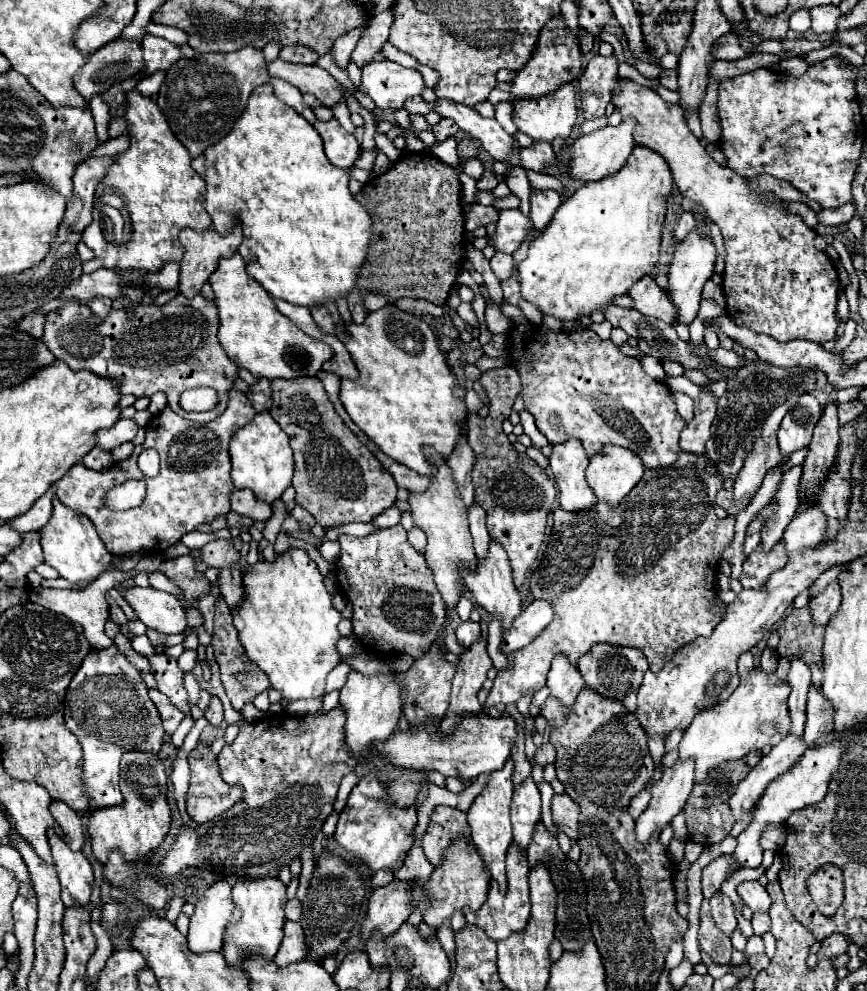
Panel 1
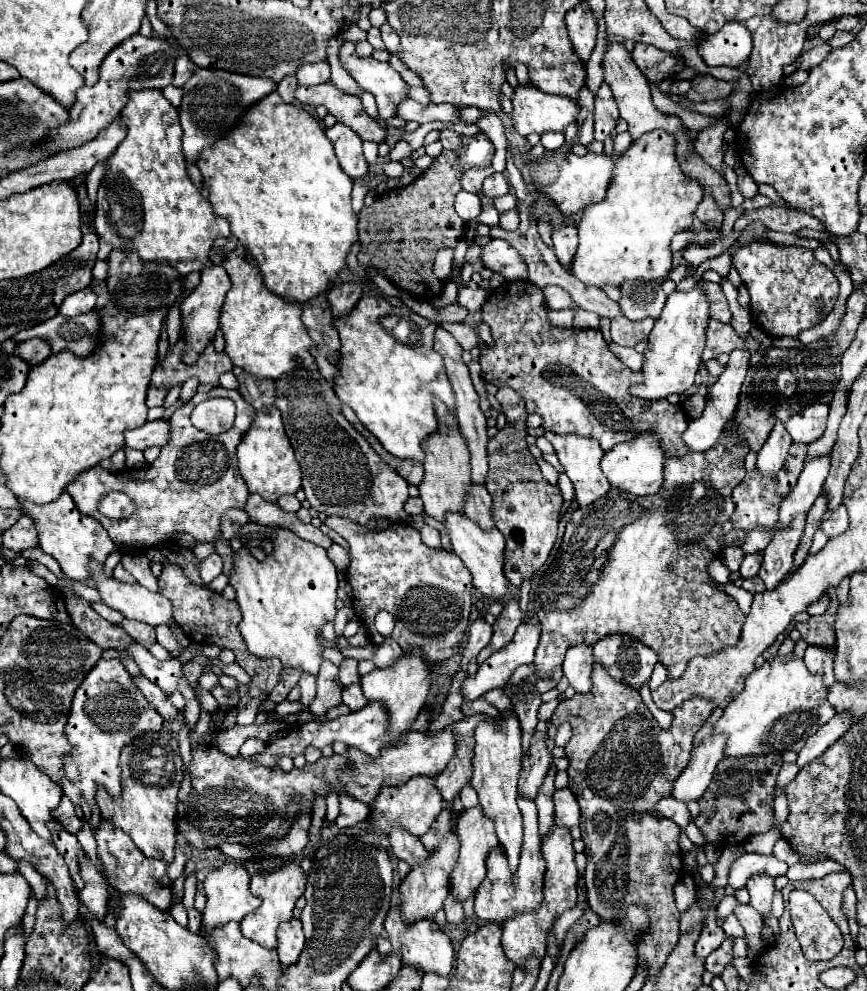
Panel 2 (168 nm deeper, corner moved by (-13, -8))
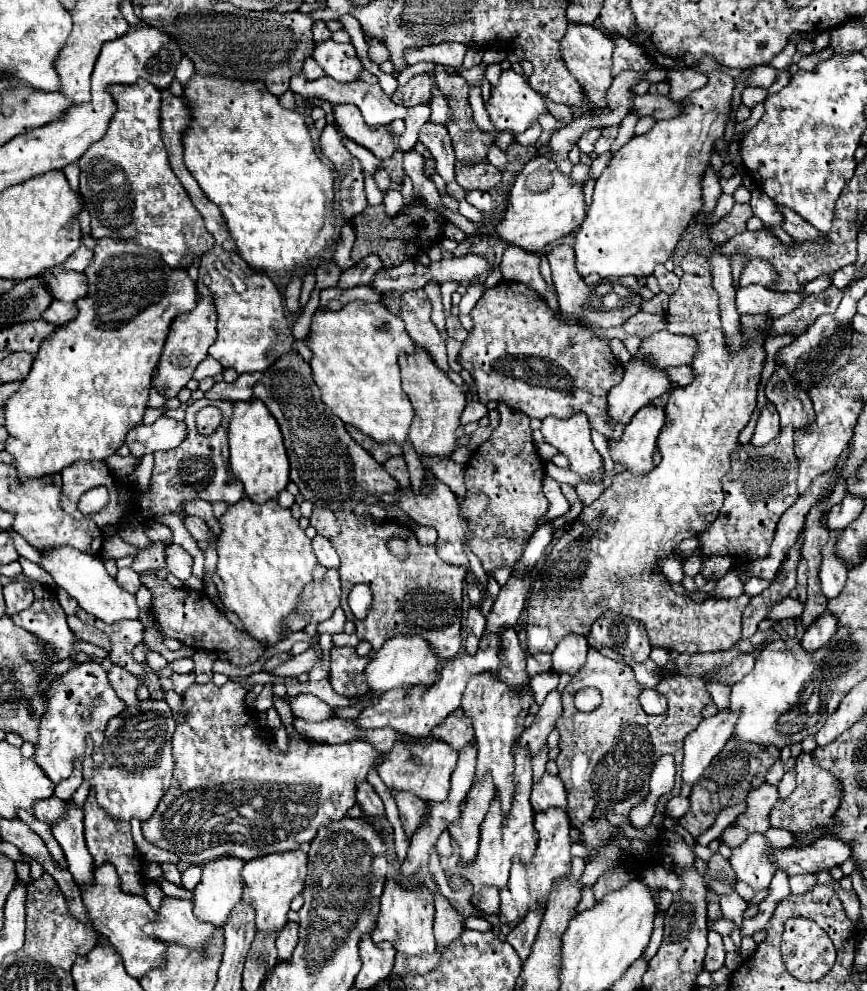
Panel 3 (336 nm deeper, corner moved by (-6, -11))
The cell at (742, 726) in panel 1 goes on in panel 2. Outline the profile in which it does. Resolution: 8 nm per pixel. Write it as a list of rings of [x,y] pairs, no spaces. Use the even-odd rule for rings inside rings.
[[[795,655],[775,657],[765,661],[763,667],[755,669],[747,677],[745,689],[723,709],[723,715],[713,725],[711,735],[727,735],[723,755],[733,759],[769,755],[771,751],[799,753],[807,737],[811,737],[833,715],[835,711],[827,701],[827,687],[821,677],[813,677],[805,669],[803,659]]]

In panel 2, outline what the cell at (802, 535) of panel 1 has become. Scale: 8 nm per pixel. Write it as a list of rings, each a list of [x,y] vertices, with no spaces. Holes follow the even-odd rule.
[[[843,505],[837,507],[837,509],[833,511],[833,515],[821,523],[821,529],[823,529],[823,533],[825,533],[829,539],[845,533],[847,527],[849,527],[849,517],[847,517],[847,511],[845,511]]]

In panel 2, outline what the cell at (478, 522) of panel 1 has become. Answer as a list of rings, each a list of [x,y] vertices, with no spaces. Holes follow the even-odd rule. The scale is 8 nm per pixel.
[[[471,485],[473,493],[469,493],[469,501],[465,503],[465,515],[475,521],[483,531],[491,531],[495,527],[493,519],[493,501],[487,493],[485,485]]]

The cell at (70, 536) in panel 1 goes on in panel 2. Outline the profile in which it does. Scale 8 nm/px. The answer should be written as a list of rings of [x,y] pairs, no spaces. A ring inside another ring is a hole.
[[[65,491],[57,501],[49,505],[21,505],[27,515],[31,515],[39,529],[39,547],[51,549],[45,551],[47,555],[55,557],[61,565],[63,573],[73,581],[85,581],[89,577],[89,565],[91,561],[105,563],[105,559],[117,551],[109,535],[105,533],[105,527],[99,521],[93,521],[91,517],[85,517],[77,513],[77,507],[73,505],[73,499]]]

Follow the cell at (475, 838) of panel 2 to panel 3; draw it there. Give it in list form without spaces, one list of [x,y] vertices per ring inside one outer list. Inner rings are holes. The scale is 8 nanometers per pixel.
[[[490,774],[484,776],[478,784],[474,784],[466,796],[464,810],[456,822],[450,824],[450,834],[452,838],[458,840],[460,844],[460,858],[464,862],[470,862],[476,852],[478,852],[478,842],[480,842],[480,824],[484,816],[488,814],[490,802],[496,794],[494,782],[490,780]]]

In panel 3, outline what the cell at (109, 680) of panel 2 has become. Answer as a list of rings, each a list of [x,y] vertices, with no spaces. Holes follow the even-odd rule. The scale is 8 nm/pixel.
[[[84,662],[62,674],[48,690],[46,694],[48,706],[46,712],[40,718],[38,724],[38,744],[34,760],[38,766],[48,774],[48,778],[58,784],[60,780],[68,778],[72,774],[72,764],[78,758],[84,758],[86,750],[86,738],[92,736],[96,752],[94,762],[102,764],[104,756],[98,748],[102,744],[102,736],[106,730],[106,724],[112,716],[118,716],[122,708],[122,700],[118,700],[116,692],[110,688],[110,682],[106,680],[106,670],[98,662]]]

